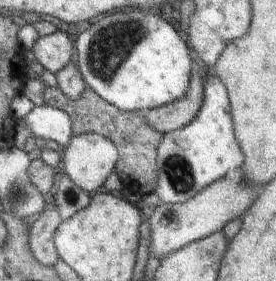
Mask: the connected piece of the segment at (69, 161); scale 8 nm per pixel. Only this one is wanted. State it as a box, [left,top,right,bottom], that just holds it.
[60,131,118,195]

